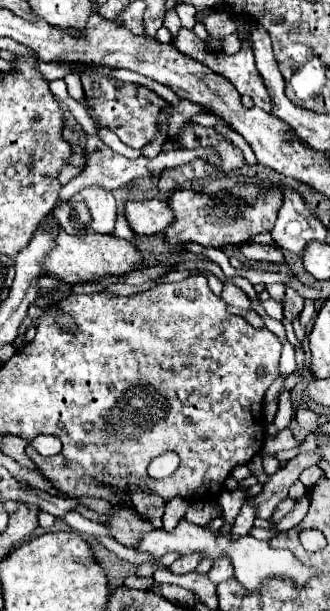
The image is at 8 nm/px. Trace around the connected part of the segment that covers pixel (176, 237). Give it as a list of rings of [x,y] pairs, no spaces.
[[[240,182],[230,192],[220,194],[196,194],[194,190],[178,188],[170,198],[170,208],[174,210],[176,220],[164,230],[166,242],[170,246],[178,246],[182,242],[198,242],[202,246],[224,248],[228,244],[244,244],[256,234],[266,234],[272,230],[276,222],[276,214],[284,204],[284,186],[272,184],[272,190],[256,190],[256,186],[248,186]]]

